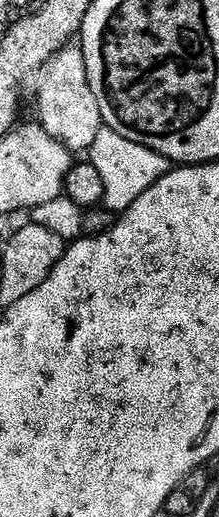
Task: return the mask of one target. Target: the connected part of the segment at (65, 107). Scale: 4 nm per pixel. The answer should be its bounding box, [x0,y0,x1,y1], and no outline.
[37,48,103,151]

